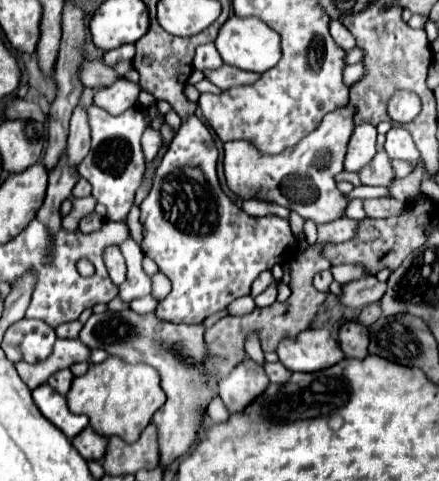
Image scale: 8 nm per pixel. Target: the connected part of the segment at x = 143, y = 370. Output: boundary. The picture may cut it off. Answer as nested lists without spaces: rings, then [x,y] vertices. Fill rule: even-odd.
[[[109,355],[103,363],[89,365],[89,371],[75,377],[67,393],[67,403],[73,413],[89,417],[89,425],[101,435],[119,435],[125,441],[137,441],[139,433],[151,423],[155,411],[165,403],[165,393],[159,385],[159,375],[149,365],[131,365],[121,357]]]

